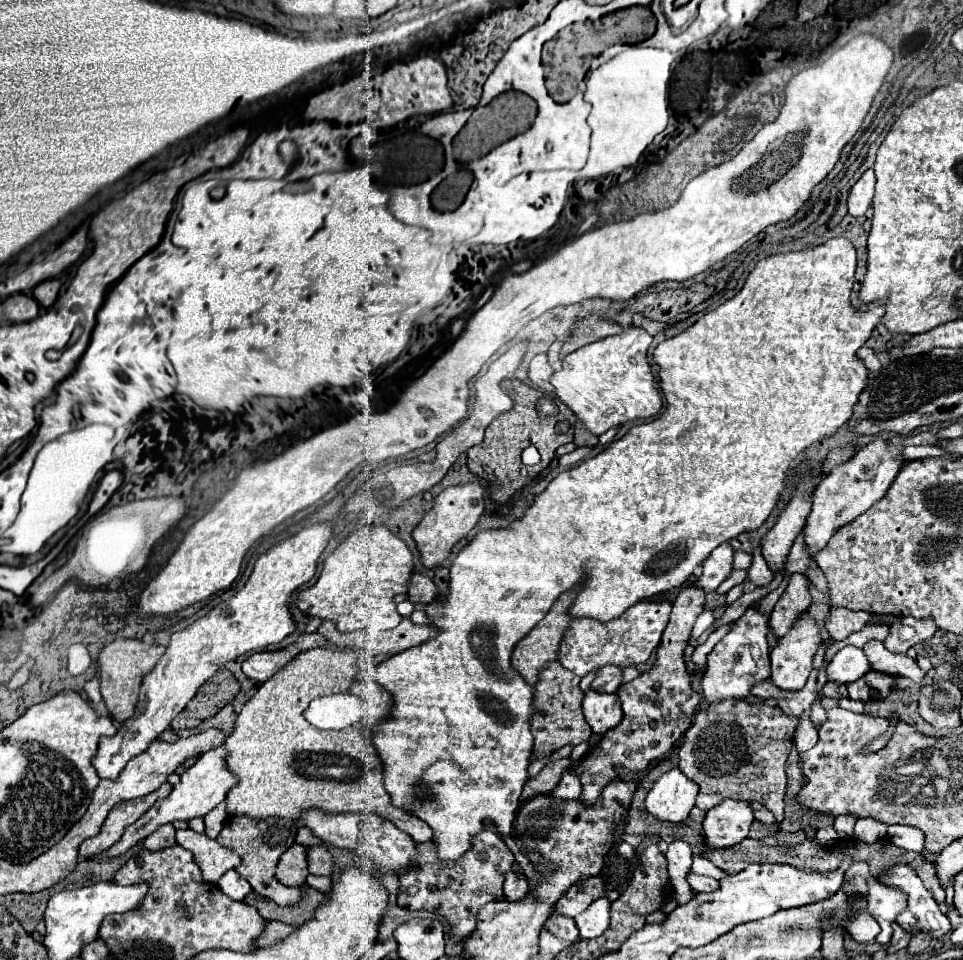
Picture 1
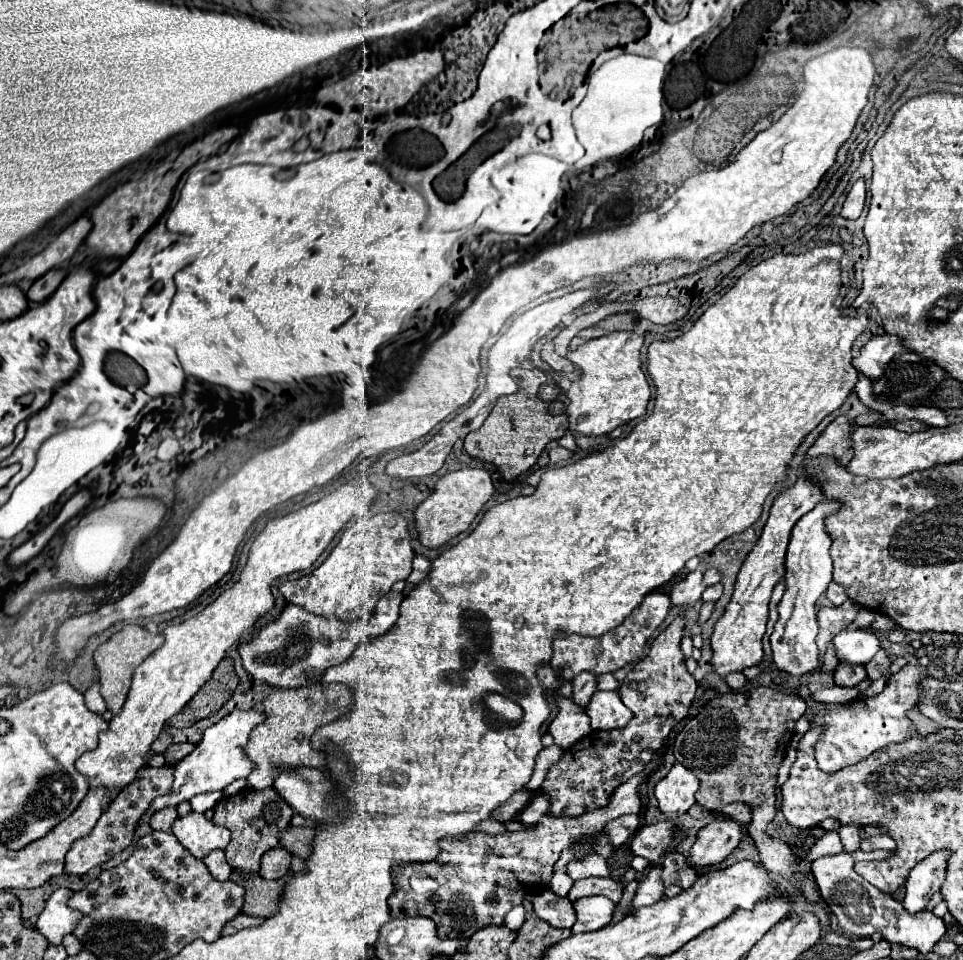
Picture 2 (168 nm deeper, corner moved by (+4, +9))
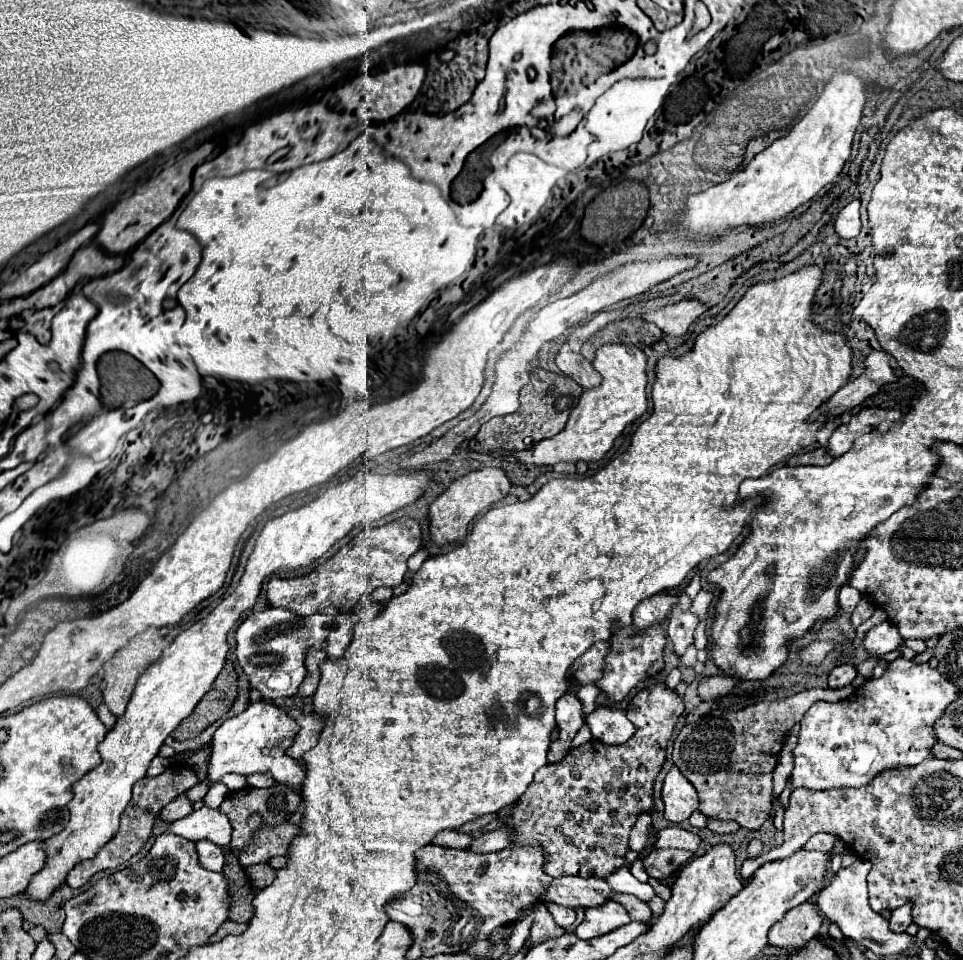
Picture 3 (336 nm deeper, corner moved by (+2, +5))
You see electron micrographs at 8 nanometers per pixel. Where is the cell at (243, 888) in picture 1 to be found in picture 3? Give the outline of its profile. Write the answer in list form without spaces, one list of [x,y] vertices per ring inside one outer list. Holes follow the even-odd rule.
[[[199,840],[199,842],[195,842],[195,848],[197,848],[199,862],[203,868],[207,868],[211,872],[223,870],[223,850],[219,846],[215,846],[213,842],[207,842],[207,840]]]

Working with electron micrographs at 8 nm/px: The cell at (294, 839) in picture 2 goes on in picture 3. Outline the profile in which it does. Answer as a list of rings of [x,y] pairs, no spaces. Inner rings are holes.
[[[283,822],[279,826],[267,826],[259,830],[253,838],[251,844],[239,852],[239,864],[241,866],[251,866],[259,862],[267,862],[273,856],[287,856],[287,848],[291,840],[299,834],[299,826],[291,822]]]

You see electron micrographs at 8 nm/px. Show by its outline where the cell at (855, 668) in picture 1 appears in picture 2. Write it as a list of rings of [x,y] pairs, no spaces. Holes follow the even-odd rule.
[[[845,630],[833,638],[839,662],[867,664],[879,650],[879,640],[871,630]]]

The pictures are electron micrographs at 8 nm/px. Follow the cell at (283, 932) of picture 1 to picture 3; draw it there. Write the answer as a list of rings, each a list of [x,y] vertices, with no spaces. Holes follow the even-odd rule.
[[[227,920],[227,922],[223,922],[221,928],[211,936],[209,942],[219,942],[219,940],[223,940],[227,934],[241,934],[241,932],[245,932],[245,930],[247,930],[247,924],[239,924],[239,922]]]

